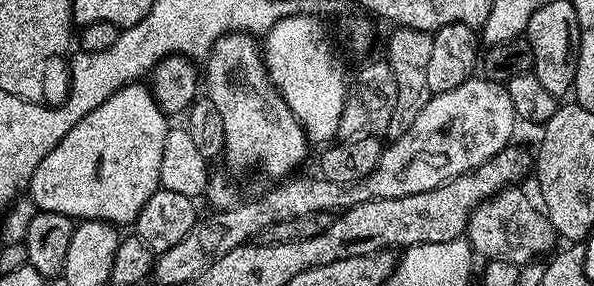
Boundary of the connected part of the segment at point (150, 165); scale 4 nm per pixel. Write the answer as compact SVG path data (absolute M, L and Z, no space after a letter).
M134 83L121 86L106 101L99 103L99 107L95 107L95 111L83 115L83 119L79 119L79 123L75 123L75 127L71 127L71 131L67 131L67 135L63 135L63 139L50 151L47 159L43 159L43 163L39 163L39 167L35 167L35 175L29 180L28 196L33 196L33 201L37 207L45 211L56 211L74 219L107 221L109 224L118 227L132 226L137 220L139 211L143 211L143 203L147 203L147 199L151 199L151 195L155 195L155 191L161 188L159 169L163 167L163 143L167 143L167 135L171 128L169 121L170 118L157 104L153 97L152 88L148 84Z

